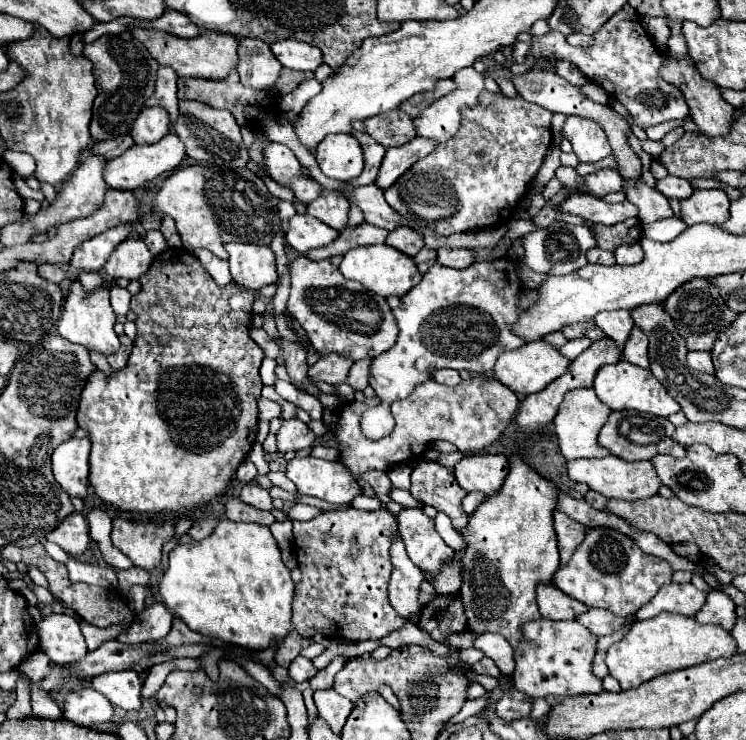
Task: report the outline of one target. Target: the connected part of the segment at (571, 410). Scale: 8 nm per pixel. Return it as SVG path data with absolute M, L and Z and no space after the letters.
M574 389L572 393L568 393L560 405L558 415L554 417L554 427L556 427L556 435L558 435L558 445L562 455L570 461L570 459L582 459L582 457L604 457L608 455L608 449L600 447L596 437L602 429L602 425L606 423L608 415L612 413L610 407L606 407L602 401L598 401L594 389Z

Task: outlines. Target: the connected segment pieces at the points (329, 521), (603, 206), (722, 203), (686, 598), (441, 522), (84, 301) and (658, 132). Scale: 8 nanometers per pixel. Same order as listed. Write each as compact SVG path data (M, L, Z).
M344 507L338 511L324 511L310 521L292 521L294 523L294 543L296 559L302 571L302 583L296 587L296 597L292 603L292 627L302 637L312 637L314 629L324 633L330 639L380 639L388 633L394 633L406 625L406 619L392 609L388 601L388 583L390 583L390 541L396 529L396 515L386 509L380 511L358 511L354 507Z
M574 195L566 199L560 209L584 217L588 223L602 223L602 225L616 225L630 217L638 217L638 209L630 201L612 205L590 195Z
M696 189L688 199L680 201L682 219L686 225L726 221L730 199L724 189Z
M692 583L664 585L644 607L638 609L636 619L652 619L658 613L678 613L686 617L694 617L706 601L706 593L696 589Z
M438 513L438 515L434 517L434 523L436 523L438 535L440 535L452 549L458 551L458 545L462 545L462 539L458 537L458 531L452 527L450 517L448 517L446 513Z
M74 281L70 287L70 293L66 297L66 303L64 303L64 311L62 311L62 317L58 323L58 333L72 343L80 343L86 349L98 351L108 357L120 349L118 335L114 333L114 321L116 321L116 315L110 307L108 291L96 289L96 291L88 293L82 289L82 285L78 281Z
M688 118L683 120L669 121L654 127L650 127L648 128L648 133L646 133L647 137L653 141L660 141L666 133L676 127L682 126L687 120Z

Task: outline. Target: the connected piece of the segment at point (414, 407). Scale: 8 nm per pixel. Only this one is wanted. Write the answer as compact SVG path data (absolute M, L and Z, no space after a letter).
M472 375L470 379L460 381L456 387L440 385L434 379L428 379L420 383L406 399L394 401L390 405L392 415L396 419L396 427L388 437L380 441L370 441L360 431L362 411L374 405L380 405L380 397L364 399L362 403L358 401L346 403L336 413L338 421L332 427L336 441L342 445L340 463L358 481L358 485L362 487L362 495L368 495L368 497L378 497L378 495L364 479L360 479L362 473L370 469L388 471L394 465L416 461L432 441L438 441L438 439L450 441L458 447L458 451L466 455L478 453L480 449L488 447L492 441L500 437L500 433L514 419L518 411L518 397L512 389L508 389L506 385L498 383L494 377L488 377L488 375Z

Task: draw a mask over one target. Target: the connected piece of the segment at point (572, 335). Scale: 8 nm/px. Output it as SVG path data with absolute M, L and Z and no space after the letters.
M594 319L580 321L580 323L570 323L570 325L562 327L562 333L564 333L564 337L566 337L568 341L572 341L572 339L580 339L580 337L584 337L584 333L586 333L588 329L592 329L594 325L596 325Z

